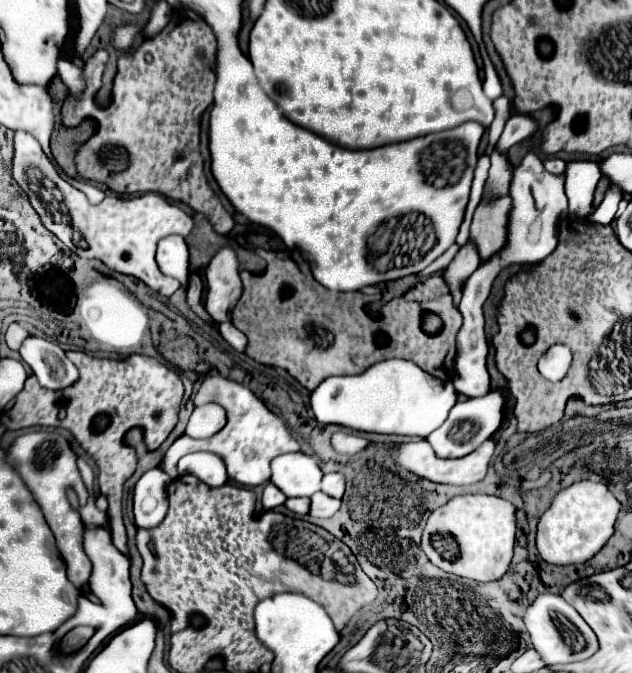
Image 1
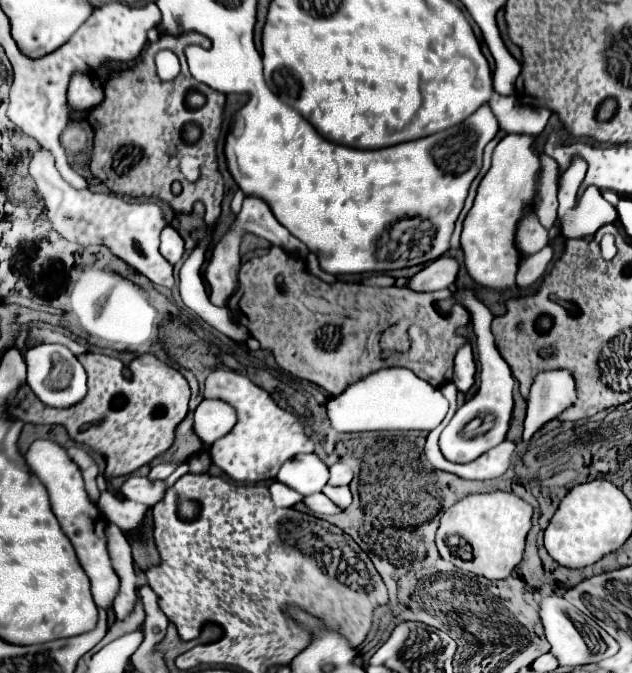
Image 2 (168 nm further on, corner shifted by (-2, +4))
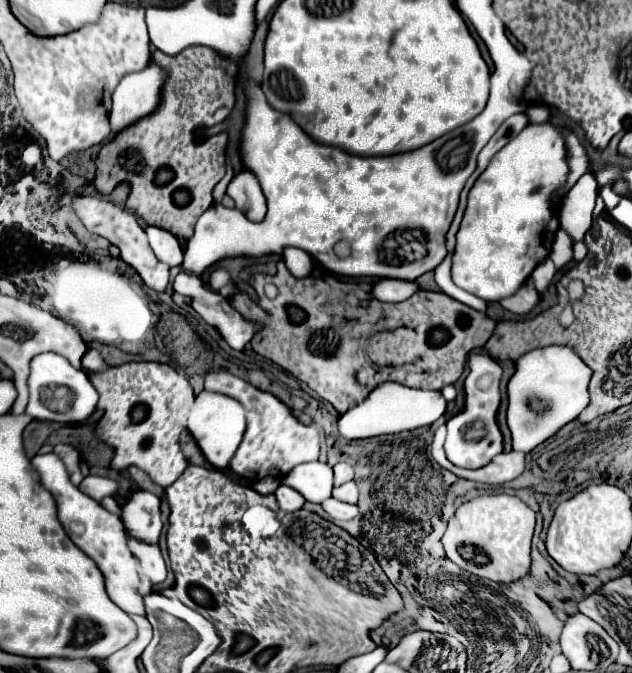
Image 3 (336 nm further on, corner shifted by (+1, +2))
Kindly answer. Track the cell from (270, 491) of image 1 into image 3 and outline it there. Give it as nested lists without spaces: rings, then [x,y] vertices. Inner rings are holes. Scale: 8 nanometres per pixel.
[[[280,484],[280,488],[276,490],[276,500],[278,500],[278,506],[282,512],[296,512],[306,502],[302,494],[298,494],[294,488],[284,486],[284,484]]]

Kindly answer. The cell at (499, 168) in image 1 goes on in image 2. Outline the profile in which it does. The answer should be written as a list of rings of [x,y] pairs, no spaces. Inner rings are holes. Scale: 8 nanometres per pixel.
[[[507,134],[493,152],[493,164],[479,184],[475,204],[465,218],[461,248],[465,252],[465,266],[471,278],[487,288],[503,290],[515,286],[517,264],[521,254],[515,246],[515,226],[523,216],[525,204],[533,202],[537,190],[537,174],[541,162],[533,150],[533,138],[521,134]]]

